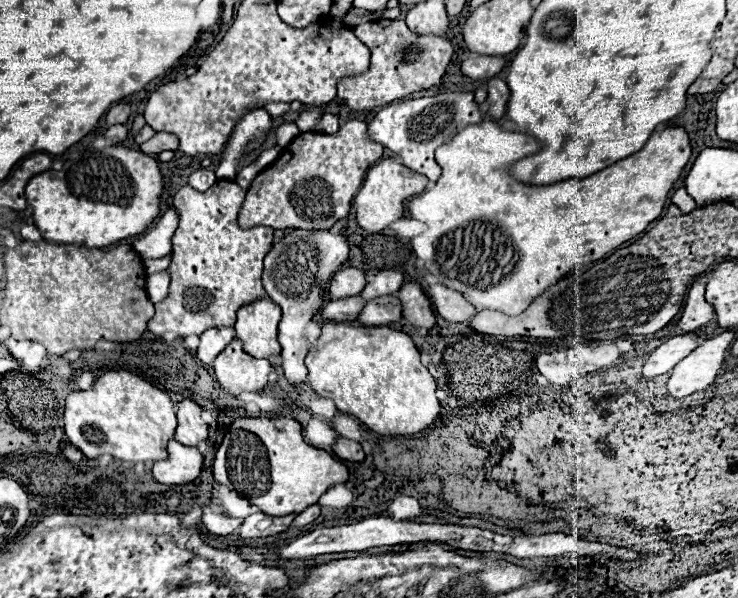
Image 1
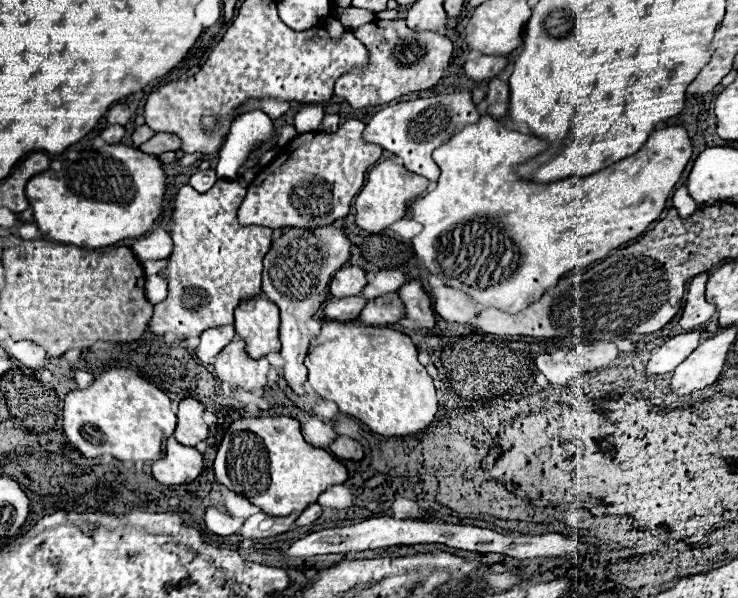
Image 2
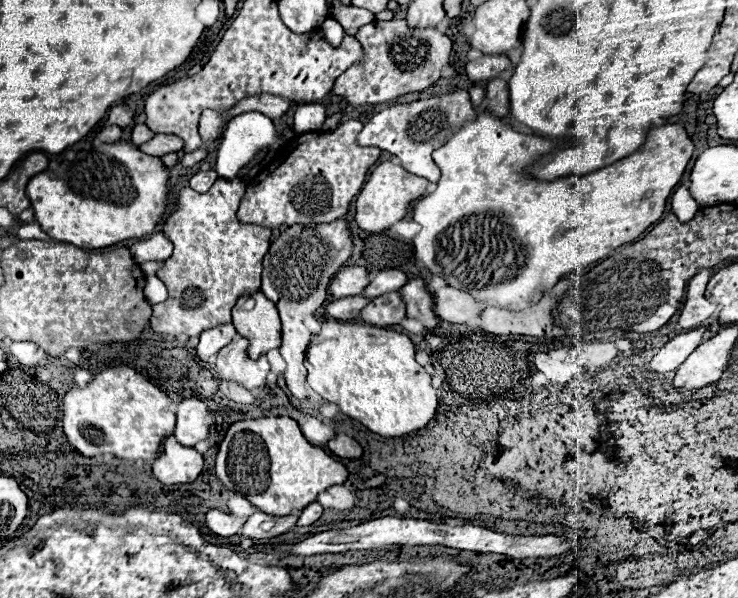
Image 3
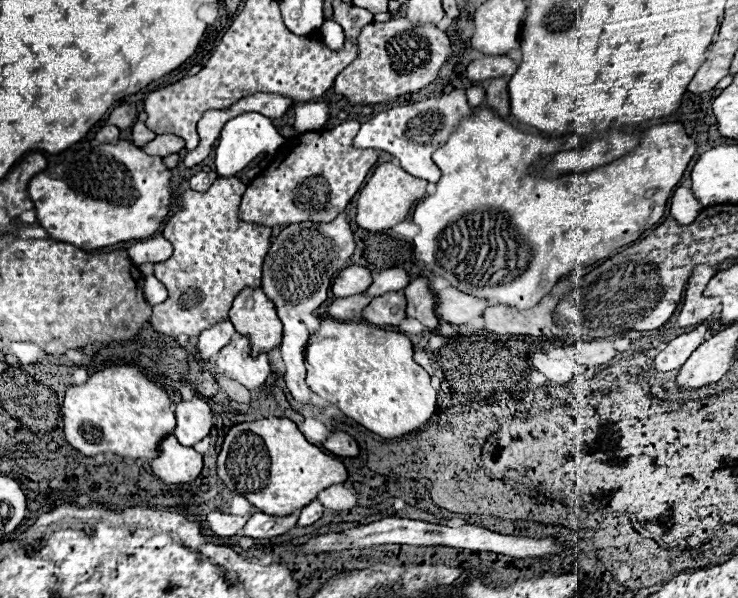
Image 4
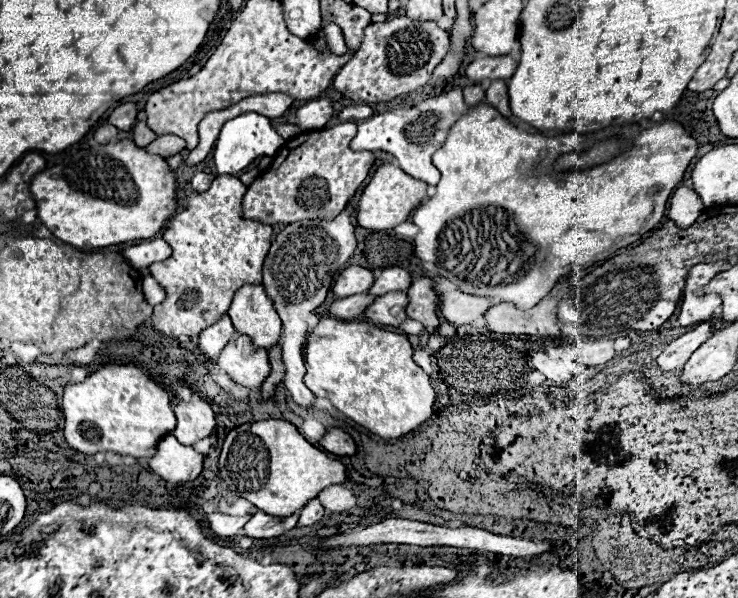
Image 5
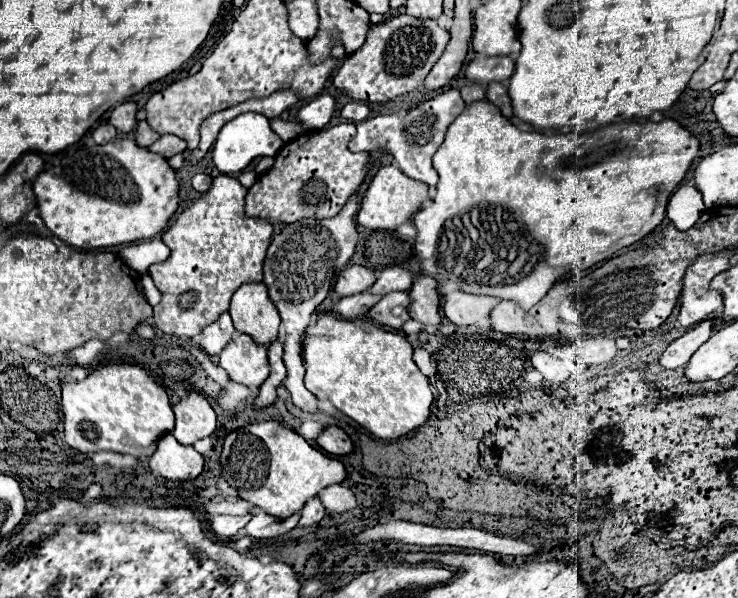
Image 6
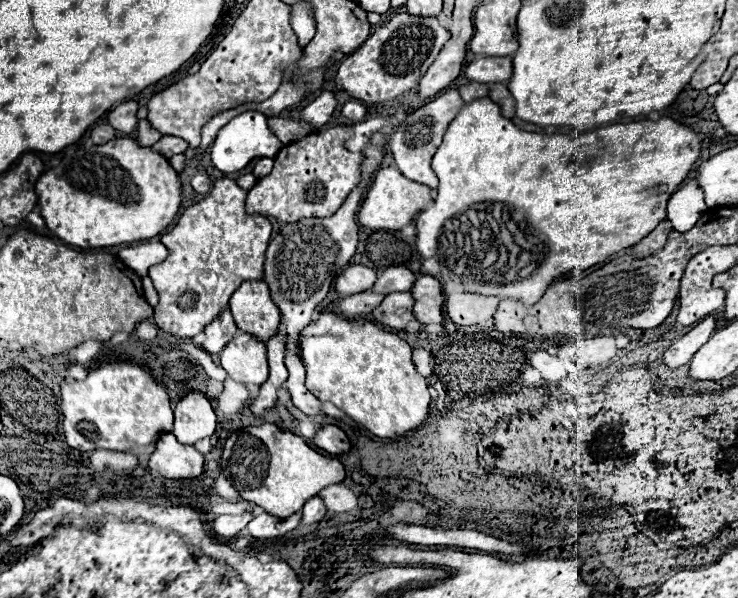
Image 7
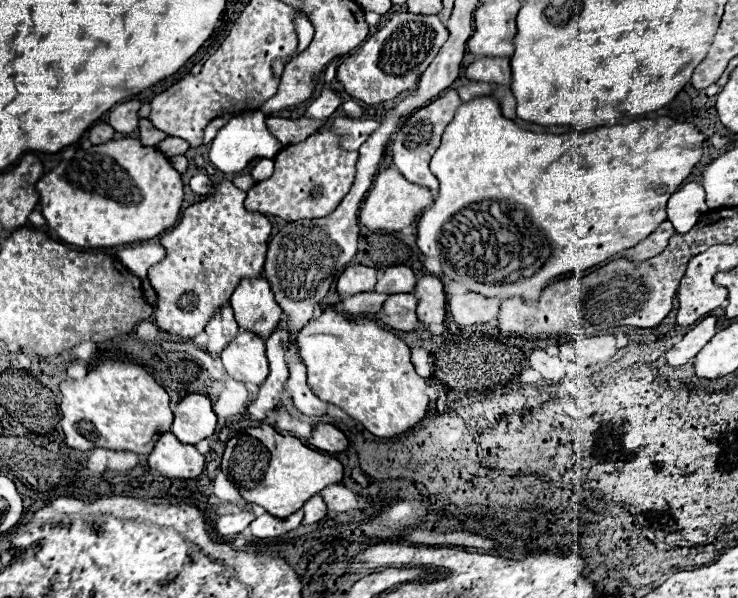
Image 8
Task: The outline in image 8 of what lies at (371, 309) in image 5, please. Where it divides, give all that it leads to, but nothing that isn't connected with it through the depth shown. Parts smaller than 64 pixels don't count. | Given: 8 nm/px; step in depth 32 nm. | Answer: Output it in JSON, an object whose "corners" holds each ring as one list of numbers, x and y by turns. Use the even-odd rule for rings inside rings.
{"corners":[[392,294,392,296,388,296,388,300,384,302,382,310,376,312,374,316,376,316,380,322,388,324,390,328,408,332,408,330,412,330,414,324,418,322,418,318,416,318,416,302,418,302,418,300,414,298,414,294,404,294,404,296]]}

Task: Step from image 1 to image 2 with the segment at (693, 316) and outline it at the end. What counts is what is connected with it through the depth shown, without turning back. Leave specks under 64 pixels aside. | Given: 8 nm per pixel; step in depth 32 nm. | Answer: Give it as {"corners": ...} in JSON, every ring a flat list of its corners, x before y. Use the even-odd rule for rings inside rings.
{"corners":[[702,272,702,274,694,276,690,282,690,288,686,294,686,304,682,308,682,318,678,322,686,332,702,328,716,312,716,306,706,302,706,298,704,298,706,280,708,280,708,272]]}

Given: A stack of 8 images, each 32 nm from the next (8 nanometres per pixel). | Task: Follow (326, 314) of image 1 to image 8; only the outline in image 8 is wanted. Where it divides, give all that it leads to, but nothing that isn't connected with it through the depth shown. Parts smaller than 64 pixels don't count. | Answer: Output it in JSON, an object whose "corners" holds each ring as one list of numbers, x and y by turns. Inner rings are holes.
{"corners":[[374,291,362,292,362,294,354,294,354,296,346,298,342,302,342,308,346,314,374,314,382,308,386,298,388,298,388,294,376,294]]}

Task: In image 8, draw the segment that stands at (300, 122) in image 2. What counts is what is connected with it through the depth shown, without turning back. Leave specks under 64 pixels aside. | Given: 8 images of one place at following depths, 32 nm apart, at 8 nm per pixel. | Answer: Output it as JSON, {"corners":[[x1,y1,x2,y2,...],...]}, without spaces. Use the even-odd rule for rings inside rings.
{"corners":[[324,88,322,94,306,108,304,116,310,118,310,120,316,120,316,122,324,122,332,116,332,112,340,106,340,98,330,90,330,88]]}

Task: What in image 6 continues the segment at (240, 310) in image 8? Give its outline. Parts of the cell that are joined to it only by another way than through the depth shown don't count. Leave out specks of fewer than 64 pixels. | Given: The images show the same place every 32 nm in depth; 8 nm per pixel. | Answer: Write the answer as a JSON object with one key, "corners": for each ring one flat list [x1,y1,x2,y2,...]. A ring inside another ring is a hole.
{"corners":[[262,282,240,286,232,296,228,312,236,330,250,334,256,344,270,346,278,338,280,316]]}

